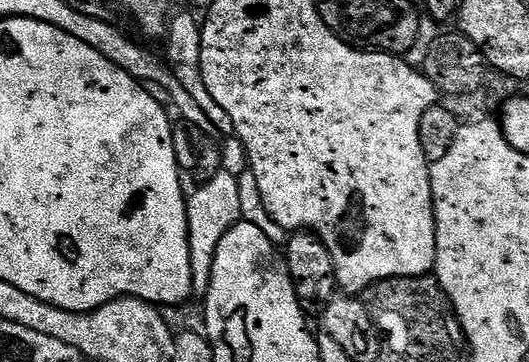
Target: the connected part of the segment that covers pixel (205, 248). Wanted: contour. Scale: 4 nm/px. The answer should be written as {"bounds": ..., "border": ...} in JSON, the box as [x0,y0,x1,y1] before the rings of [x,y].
{"bounds":[187,170,241,297],"border":[[[221,170],[211,180],[204,180],[195,193],[187,196],[187,217],[189,218],[189,250],[193,266],[194,295],[206,297],[209,282],[213,274],[213,258],[217,258],[217,246],[221,246],[221,238],[229,234],[234,224],[240,223],[241,194],[239,178],[233,171]]]}

